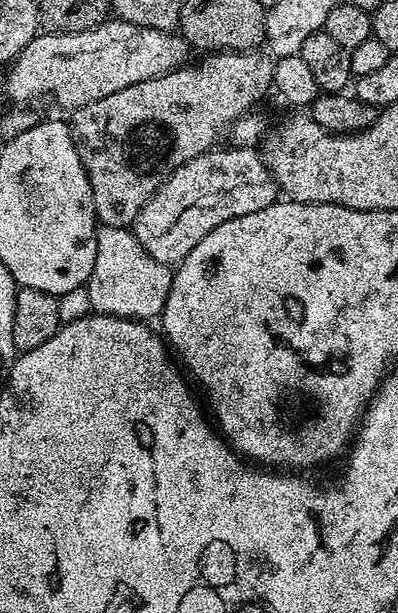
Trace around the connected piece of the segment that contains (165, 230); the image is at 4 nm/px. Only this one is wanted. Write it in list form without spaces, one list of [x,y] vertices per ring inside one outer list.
[[[223,147],[202,152],[197,158],[182,164],[151,195],[151,200],[145,202],[141,214],[137,214],[133,225],[134,236],[157,262],[177,266],[187,257],[189,250],[193,250],[193,246],[197,246],[197,242],[201,242],[201,238],[205,238],[209,230],[217,230],[221,222],[229,222],[238,216],[253,214],[253,210],[265,210],[265,206],[276,203],[277,185],[271,176],[271,169],[267,167],[266,159],[260,153],[258,156],[255,148]]]

